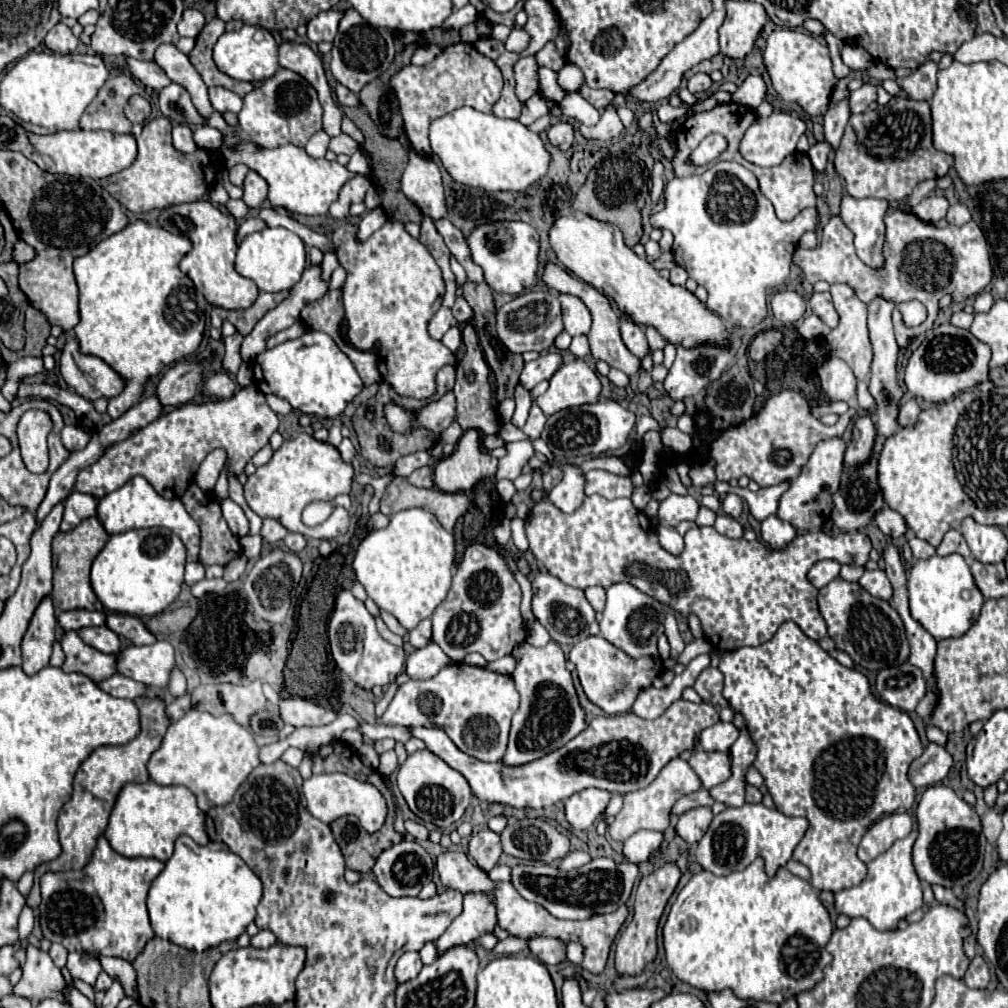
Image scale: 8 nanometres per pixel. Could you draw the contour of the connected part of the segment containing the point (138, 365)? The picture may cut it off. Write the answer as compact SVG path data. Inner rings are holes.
M134 221L100 241L86 255L74 259L74 275L80 289L80 323L74 327L74 333L80 349L82 353L104 359L126 379L126 389L108 403L108 415L112 419L118 419L118 415L126 413L138 401L148 377L158 375L164 365L192 355L202 341L206 325L204 307L208 303L204 295L196 291L192 279L178 269L180 259L190 247L192 243L182 235L174 235L148 221Z

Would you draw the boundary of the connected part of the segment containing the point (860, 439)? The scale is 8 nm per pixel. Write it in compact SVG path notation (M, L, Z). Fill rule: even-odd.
M870 415L858 417L852 427L852 441L848 443L844 454L846 467L852 469L852 467L858 467L868 461L872 445L874 445L874 437L876 437L876 427L874 427Z

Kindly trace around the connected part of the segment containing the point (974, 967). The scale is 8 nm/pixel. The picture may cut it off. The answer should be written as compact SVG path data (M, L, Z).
M976 955L972 961L970 961L970 967L964 975L964 983L972 989L986 989L988 983L990 983L990 971L988 971L988 965L984 961L982 955Z

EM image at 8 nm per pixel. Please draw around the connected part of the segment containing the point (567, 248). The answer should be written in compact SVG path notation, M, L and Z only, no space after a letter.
M562 215L554 219L548 239L556 257L568 271L602 291L606 297L614 299L618 309L624 311L634 323L656 327L658 333L674 345L694 347L698 343L728 343L728 327L718 319L718 315L700 303L694 293L660 277L660 273L646 259L640 259L624 243L616 225L602 223L590 215Z

